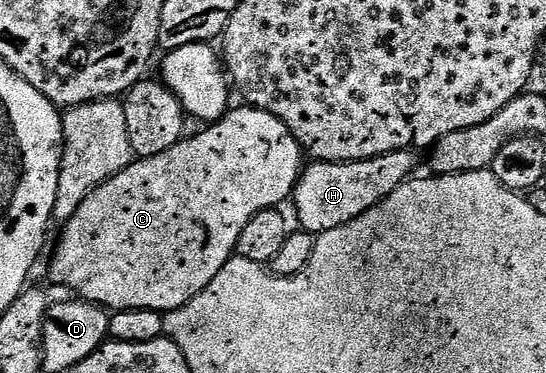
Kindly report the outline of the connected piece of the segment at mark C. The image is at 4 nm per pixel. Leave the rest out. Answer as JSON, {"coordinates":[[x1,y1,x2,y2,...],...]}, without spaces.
{"coordinates":[[241,105,238,111,232,110,216,125,209,125,201,130,205,131,199,132,194,139,189,137,176,143,167,153,159,153,150,159,137,159,130,163,118,175,101,184,85,198,83,205,79,205,79,209,72,218,64,224,65,232,62,233,61,240,57,243,53,264,49,267,50,277,59,286,73,291,69,293,76,293,87,303,99,303,113,313,131,309,151,309,166,313,190,303,198,293,208,289,213,279,218,278,228,268,229,260,234,258,237,242,243,229,247,229,247,225,261,211,280,208,282,206,280,203,284,199,286,202,292,196,293,190,297,187,297,180,300,179,303,172,303,162,301,163,303,152,293,134,287,129,287,125,279,121,279,117,248,105]]}

